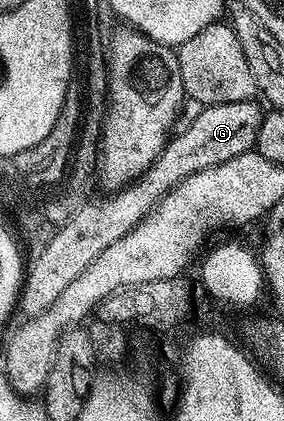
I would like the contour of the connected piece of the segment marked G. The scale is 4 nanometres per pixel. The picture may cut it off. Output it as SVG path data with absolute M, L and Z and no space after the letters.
M258 101L205 106L198 112L200 114L180 134L178 131L168 141L167 147L159 153L155 163L146 170L142 178L135 179L130 186L108 197L111 199L102 205L95 201L83 204L79 211L60 225L63 227L48 240L47 247L32 262L30 259L21 291L21 306L27 312L49 308L49 304L53 304L53 300L57 300L57 296L65 292L65 287L72 280L77 280L79 273L93 259L101 256L101 252L105 252L105 248L109 248L113 240L119 240L125 232L133 229L178 182L188 178L193 172L225 164L225 160L233 160L233 156L250 154L255 150L255 141L265 113Z

